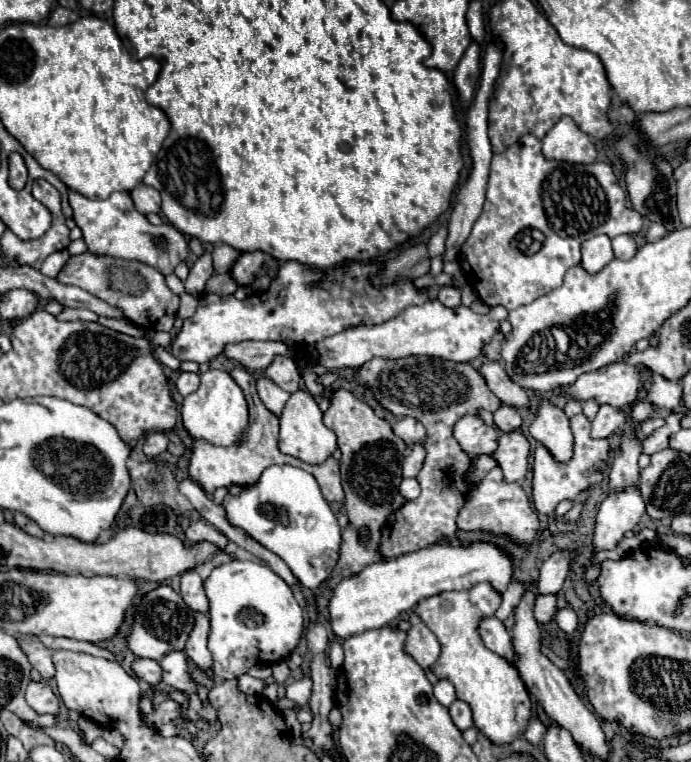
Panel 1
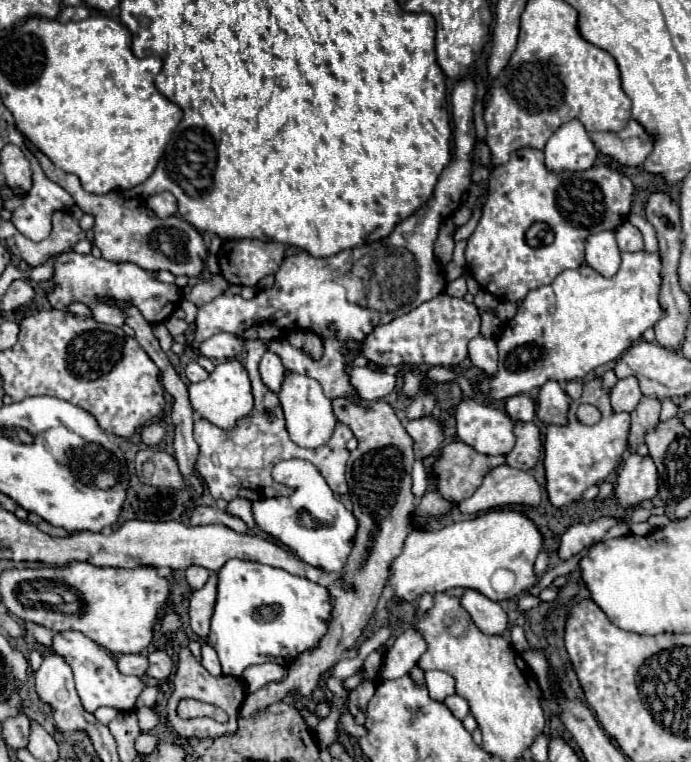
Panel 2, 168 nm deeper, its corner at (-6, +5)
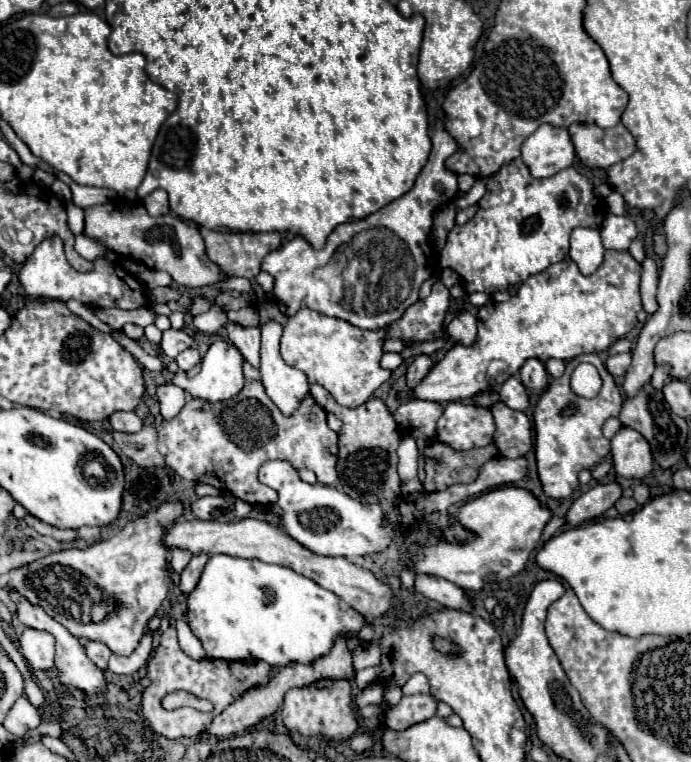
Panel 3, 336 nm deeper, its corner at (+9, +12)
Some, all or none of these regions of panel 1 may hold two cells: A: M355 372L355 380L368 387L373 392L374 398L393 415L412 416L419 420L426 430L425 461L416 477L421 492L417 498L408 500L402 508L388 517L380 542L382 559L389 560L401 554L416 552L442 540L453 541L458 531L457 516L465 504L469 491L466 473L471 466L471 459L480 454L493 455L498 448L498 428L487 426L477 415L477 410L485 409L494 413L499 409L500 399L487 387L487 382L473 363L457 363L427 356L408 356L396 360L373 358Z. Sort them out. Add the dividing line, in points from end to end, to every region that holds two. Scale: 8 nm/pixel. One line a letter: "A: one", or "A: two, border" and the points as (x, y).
A: two, border (476, 415), (465, 413), (452, 426), (454, 439), (471, 458)

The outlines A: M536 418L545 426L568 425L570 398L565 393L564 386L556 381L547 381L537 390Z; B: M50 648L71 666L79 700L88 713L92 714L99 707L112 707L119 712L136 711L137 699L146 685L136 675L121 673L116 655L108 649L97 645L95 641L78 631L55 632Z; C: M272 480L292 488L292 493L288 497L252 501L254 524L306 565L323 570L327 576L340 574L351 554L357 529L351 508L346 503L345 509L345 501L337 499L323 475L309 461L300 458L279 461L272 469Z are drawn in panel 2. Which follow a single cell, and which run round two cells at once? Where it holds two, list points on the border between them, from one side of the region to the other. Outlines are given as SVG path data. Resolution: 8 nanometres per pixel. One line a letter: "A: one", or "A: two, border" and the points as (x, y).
A: one
B: one
C: one

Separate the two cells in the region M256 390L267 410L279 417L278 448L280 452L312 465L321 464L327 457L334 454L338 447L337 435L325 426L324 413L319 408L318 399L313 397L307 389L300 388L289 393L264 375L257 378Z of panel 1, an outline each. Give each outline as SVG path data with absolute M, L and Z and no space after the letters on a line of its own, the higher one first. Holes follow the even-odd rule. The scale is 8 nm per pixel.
M266 375L259 376L256 380L256 390L259 399L263 402L267 410L273 412L275 416L280 416L285 407L285 403L291 397L291 393L283 390L283 388L274 384Z
M300 388L291 393L279 416L278 448L280 452L312 465L321 464L327 457L333 455L338 447L337 435L325 426L323 415L318 399L313 397L307 389Z

